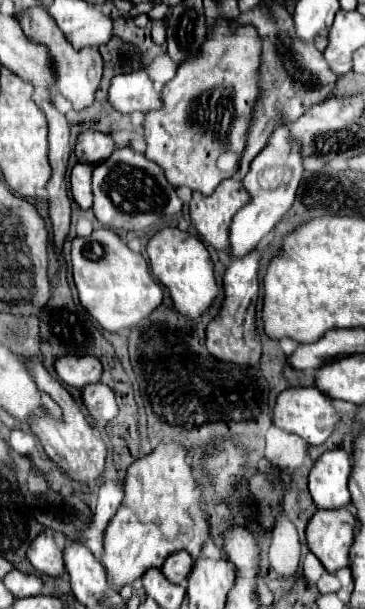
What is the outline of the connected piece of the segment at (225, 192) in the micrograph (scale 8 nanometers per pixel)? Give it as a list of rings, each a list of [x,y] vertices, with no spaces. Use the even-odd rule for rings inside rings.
[[[226,178],[212,194],[192,192],[190,218],[198,234],[218,252],[228,254],[228,228],[234,214],[250,200],[248,190],[240,180]]]

